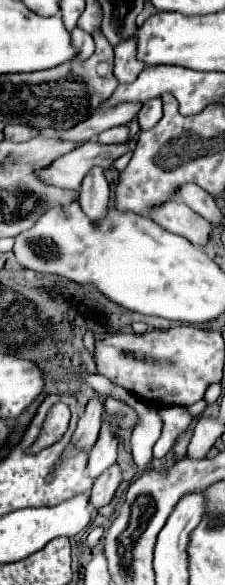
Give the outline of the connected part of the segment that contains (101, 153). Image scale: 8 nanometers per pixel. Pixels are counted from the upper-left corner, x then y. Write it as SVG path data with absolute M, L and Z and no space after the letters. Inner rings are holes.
M88 141L82 147L74 149L72 153L58 157L54 165L46 167L38 175L44 181L50 181L50 185L58 185L64 189L80 189L82 179L92 167L108 169L118 157L122 157L128 151L130 151L128 143L102 145L98 141Z

